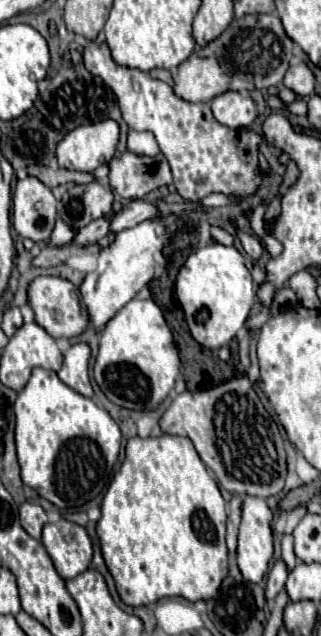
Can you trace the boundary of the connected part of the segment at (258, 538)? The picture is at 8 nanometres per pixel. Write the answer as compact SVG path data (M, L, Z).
M243 497L243 515L237 541L237 567L241 575L259 583L273 557L271 509L259 497Z

